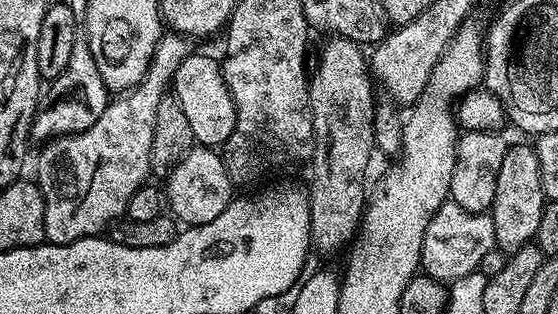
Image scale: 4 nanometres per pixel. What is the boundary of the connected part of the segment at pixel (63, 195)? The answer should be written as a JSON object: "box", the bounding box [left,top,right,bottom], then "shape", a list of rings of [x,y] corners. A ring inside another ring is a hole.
{"box":[36,33,192,246],"shape":[[[163,33],[162,39],[156,44],[156,52],[152,52],[152,60],[150,67],[146,69],[146,75],[140,79],[134,89],[115,97],[106,107],[104,116],[100,116],[100,120],[93,122],[84,132],[53,139],[41,147],[42,151],[38,154],[36,181],[44,196],[44,228],[47,243],[63,246],[81,238],[101,235],[107,227],[125,215],[128,200],[132,200],[132,192],[141,188],[152,174],[149,153],[152,149],[156,108],[159,107],[160,100],[173,83],[176,68],[184,64],[184,60],[191,52],[192,42],[186,35]]]}

